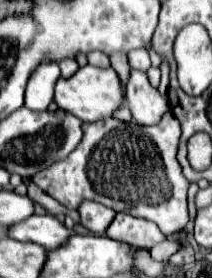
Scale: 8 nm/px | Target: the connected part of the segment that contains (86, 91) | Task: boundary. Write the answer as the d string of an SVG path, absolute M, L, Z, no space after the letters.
M85 65L85 67L79 67L79 71L67 79L59 77L59 81L55 85L53 101L57 103L59 109L79 117L81 121L99 121L99 119L111 117L113 109L117 109L125 103L125 89L119 83L119 77L115 75L115 71Z

